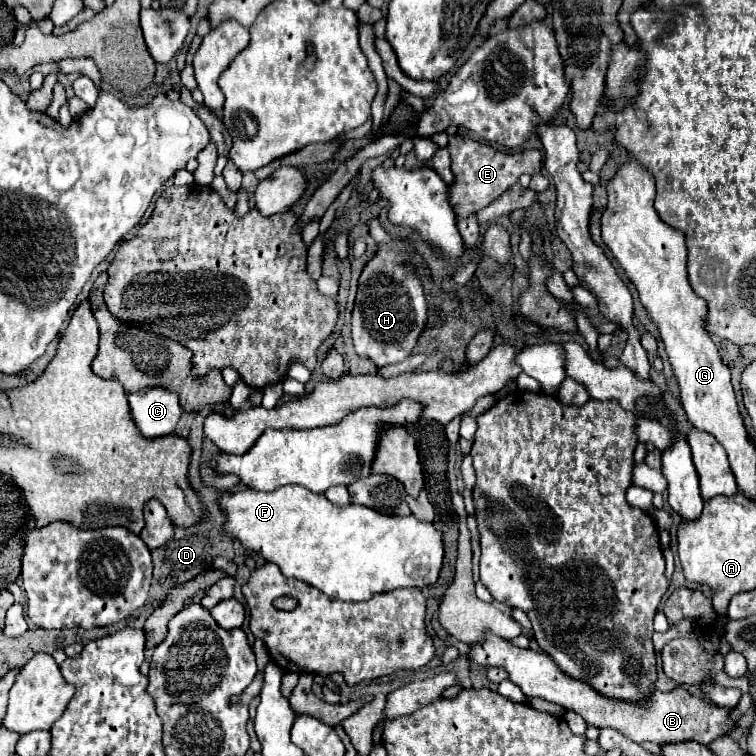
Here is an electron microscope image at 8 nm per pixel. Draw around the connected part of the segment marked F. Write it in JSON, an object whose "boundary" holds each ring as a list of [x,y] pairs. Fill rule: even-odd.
{"boundary":[[[284,486],[274,492],[240,490],[236,494],[222,494],[220,500],[228,516],[226,532],[238,538],[248,552],[258,552],[266,562],[278,564],[284,576],[298,578],[332,600],[370,600],[374,594],[392,592],[406,586],[432,586],[436,584],[444,560],[442,532],[432,522],[408,516],[386,516],[362,504],[336,506],[326,496],[310,492],[300,486]]]}

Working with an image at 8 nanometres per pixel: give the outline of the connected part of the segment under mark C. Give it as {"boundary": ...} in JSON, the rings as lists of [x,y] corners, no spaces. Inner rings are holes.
{"boundary":[[[144,388],[130,394],[128,400],[132,418],[146,438],[172,434],[182,416],[178,394],[164,388]]]}

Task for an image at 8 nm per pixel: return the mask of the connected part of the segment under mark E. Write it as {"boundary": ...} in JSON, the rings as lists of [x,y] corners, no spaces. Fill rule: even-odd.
{"boundary":[[[450,136],[448,150],[452,156],[452,172],[456,176],[454,186],[450,186],[450,200],[458,214],[458,218],[468,216],[470,212],[478,212],[492,204],[504,190],[508,190],[512,184],[518,182],[522,174],[538,174],[542,156],[538,150],[524,150],[516,154],[504,154],[498,150],[492,150],[488,144],[476,142],[468,136]]]}

